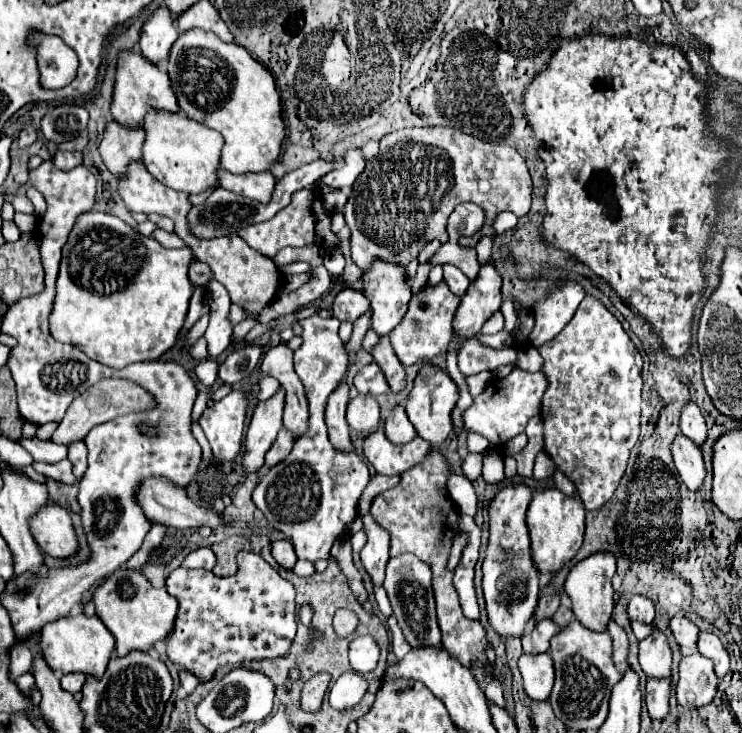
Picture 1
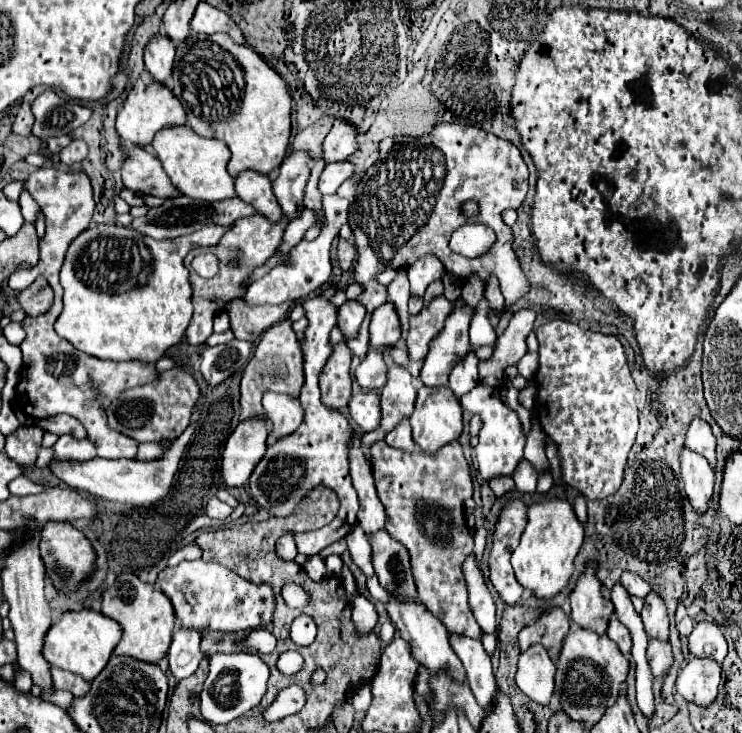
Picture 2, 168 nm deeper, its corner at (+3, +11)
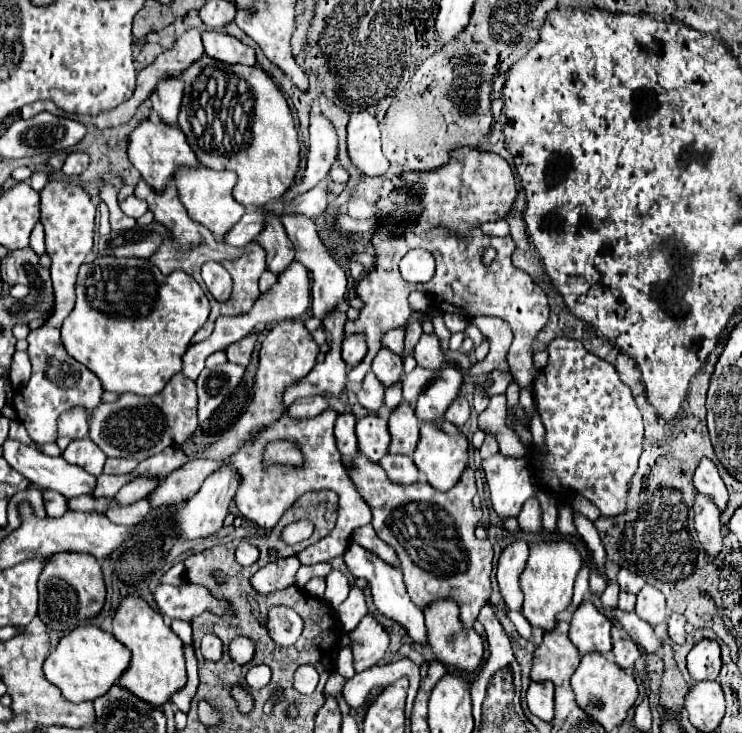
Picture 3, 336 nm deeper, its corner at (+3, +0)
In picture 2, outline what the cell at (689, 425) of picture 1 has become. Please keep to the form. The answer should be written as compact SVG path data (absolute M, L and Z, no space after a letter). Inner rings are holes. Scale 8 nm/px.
M693 418L685 436L685 444L687 448L703 454L711 462L711 466L715 466L715 436L707 422Z

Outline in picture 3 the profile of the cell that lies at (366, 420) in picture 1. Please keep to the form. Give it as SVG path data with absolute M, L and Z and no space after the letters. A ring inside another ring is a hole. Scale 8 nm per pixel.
M363 417L357 421L357 441L359 441L359 451L371 461L379 463L383 455L387 455L391 435L387 421L383 417Z

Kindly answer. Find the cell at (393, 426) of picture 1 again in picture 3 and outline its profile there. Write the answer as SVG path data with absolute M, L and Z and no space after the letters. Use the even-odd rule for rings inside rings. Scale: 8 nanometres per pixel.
M385 455L385 459L381 459L379 465L385 469L387 477L397 485L411 485L411 483L417 483L419 479L419 471L411 457Z

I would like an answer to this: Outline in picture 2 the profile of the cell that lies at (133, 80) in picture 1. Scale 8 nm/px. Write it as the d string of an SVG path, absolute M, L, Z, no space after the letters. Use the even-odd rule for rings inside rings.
M137 78L133 88L129 90L121 110L117 112L117 122L115 122L121 140L139 146L149 146L157 130L177 124L185 124L185 110L181 108L179 100L173 96L173 92L157 80L151 80L151 84L143 84L141 78Z

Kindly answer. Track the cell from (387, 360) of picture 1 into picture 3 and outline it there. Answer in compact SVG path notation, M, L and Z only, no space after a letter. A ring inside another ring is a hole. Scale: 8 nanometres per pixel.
M401 403L389 417L389 431L391 431L391 447L389 453L393 455L411 455L419 441L419 423L413 415L411 405Z

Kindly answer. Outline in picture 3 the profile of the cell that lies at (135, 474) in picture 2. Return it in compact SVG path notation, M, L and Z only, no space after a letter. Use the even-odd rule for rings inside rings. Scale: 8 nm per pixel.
M7 437L3 441L3 457L7 459L7 463L15 471L19 471L21 475L25 475L35 487L39 487L39 489L53 489L53 491L65 495L67 499L79 497L79 495L85 495L85 493L91 495L91 491L95 487L95 477L93 475L89 475L87 471L81 471L81 467L73 467L73 465L65 463L63 457L43 455L35 443L25 445L25 443L19 443L19 441Z

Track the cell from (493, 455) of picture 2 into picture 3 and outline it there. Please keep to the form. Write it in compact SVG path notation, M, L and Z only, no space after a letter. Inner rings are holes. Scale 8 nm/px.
M497 453L483 461L483 469L491 489L493 509L501 519L517 517L523 503L537 493L527 461L517 461Z

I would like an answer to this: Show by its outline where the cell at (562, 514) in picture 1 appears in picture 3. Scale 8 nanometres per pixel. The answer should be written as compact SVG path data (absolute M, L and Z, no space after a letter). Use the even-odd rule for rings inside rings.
M545 541L529 545L529 561L521 575L521 589L525 593L523 617L531 623L531 627L539 627L543 631L553 631L557 625L557 615L567 609L573 597L573 583L581 569L579 551L567 541Z

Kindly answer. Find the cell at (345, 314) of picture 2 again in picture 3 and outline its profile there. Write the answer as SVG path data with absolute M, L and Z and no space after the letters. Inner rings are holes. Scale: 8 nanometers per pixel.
M349 335L341 345L341 357L347 363L347 367L359 365L363 361L365 353L367 353L367 347L365 347L365 339L361 339L361 335Z

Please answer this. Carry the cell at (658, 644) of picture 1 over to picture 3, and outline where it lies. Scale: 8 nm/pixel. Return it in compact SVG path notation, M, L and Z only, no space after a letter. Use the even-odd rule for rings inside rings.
M645 585L639 593L637 593L637 605L635 605L637 615L641 615L641 619L645 619L647 623L651 623L653 627L667 621L667 609L665 609L665 595L653 587L653 585Z

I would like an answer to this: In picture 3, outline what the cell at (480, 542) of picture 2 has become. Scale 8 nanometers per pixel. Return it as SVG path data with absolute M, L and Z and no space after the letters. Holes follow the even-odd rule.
M508 611L507 615L516 626L519 635L528 641L535 643L535 641L533 641L532 627L530 623L518 612Z

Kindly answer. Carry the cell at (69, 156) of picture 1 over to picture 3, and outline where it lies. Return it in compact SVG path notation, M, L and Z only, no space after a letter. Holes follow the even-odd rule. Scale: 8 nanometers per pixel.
M69 153L63 165L65 175L81 175L89 165L89 155L87 153Z

